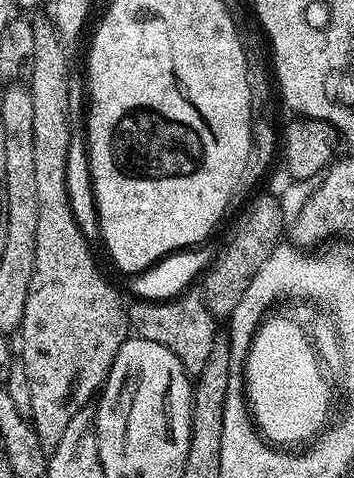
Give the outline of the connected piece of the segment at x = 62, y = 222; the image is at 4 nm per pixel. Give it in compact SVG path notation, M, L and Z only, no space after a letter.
M47 18L32 19L34 29L34 53L30 78L27 80L34 97L34 177L38 188L38 233L36 256L32 262L32 284L26 297L26 309L18 330L24 341L22 366L30 381L30 422L38 433L38 441L46 449L54 448L62 441L62 433L74 421L74 417L97 398L104 383L113 374L118 349L130 337L130 315L126 303L104 280L96 268L96 259L87 237L79 228L71 209L70 193L67 192L66 165L70 148L70 72L65 44Z

